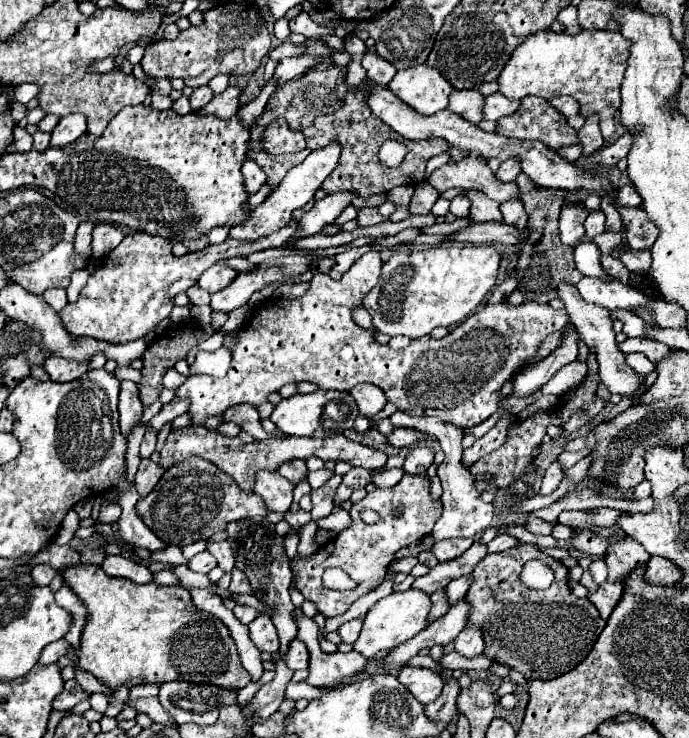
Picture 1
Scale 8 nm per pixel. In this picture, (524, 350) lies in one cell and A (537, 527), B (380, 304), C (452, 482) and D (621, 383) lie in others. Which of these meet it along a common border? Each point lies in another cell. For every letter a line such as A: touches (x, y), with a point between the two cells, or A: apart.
A: apart
B: touches (374, 285)
C: touches (430, 415)
D: touches (567, 314)

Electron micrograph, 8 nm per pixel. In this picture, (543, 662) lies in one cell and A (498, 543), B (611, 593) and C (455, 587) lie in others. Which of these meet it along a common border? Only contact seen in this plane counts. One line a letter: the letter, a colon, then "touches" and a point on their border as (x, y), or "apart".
A: touches (503, 551)
B: touches (597, 609)
C: touches (468, 587)

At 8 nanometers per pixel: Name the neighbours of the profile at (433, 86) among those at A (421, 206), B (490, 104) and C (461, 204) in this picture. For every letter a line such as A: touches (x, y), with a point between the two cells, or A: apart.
A: apart
B: apart
C: apart

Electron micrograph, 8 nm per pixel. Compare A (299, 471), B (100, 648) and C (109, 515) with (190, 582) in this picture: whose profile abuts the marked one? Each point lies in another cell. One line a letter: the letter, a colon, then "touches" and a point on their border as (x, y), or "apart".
A: apart
B: touches (184, 587)
C: apart

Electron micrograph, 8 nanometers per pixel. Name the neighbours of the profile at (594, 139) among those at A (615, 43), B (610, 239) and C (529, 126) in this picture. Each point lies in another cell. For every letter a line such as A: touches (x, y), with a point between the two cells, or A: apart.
A: touches (599, 125)
B: apart
C: touches (578, 137)

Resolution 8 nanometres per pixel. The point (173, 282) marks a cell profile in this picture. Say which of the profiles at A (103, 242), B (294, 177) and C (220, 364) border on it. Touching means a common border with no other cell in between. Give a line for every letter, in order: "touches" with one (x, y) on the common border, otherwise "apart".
A: touches (114, 247)
B: touches (261, 236)
C: apart

